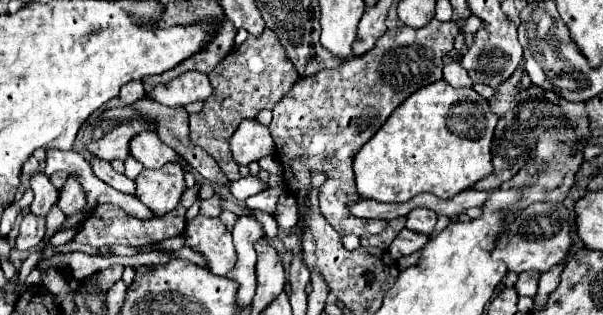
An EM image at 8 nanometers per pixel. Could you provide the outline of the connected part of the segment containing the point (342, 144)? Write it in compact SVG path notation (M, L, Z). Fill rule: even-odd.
M436 18L424 28L392 28L378 38L370 52L352 56L334 70L322 70L296 80L290 92L274 106L268 128L284 168L286 190L298 200L300 218L296 232L302 232L306 222L312 172L328 172L328 182L320 188L320 210L340 234L368 236L386 228L388 220L362 220L350 214L350 204L360 200L350 164L356 152L378 132L398 104L418 88L442 78L442 56L454 48L458 32L460 26L456 22L440 22Z

